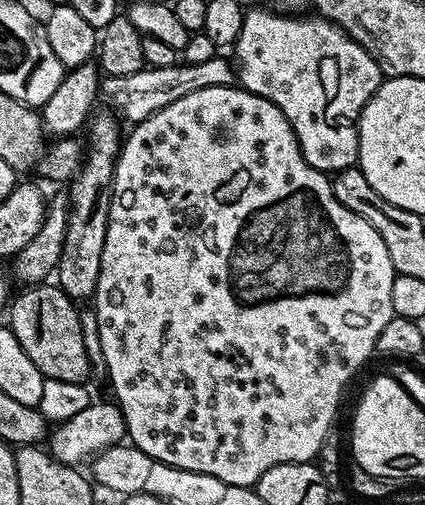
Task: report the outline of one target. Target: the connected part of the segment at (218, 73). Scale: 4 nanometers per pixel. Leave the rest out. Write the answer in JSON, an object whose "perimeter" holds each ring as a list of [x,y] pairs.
{"perimeter":[[[214,53],[207,61],[187,63],[178,61],[172,67],[151,67],[146,65],[139,73],[131,73],[131,77],[102,78],[99,83],[99,95],[110,112],[116,113],[129,125],[142,123],[151,113],[159,113],[159,109],[167,109],[171,101],[179,101],[179,97],[187,97],[187,93],[195,93],[195,89],[211,89],[212,87],[228,87],[234,82],[235,67],[224,59],[224,54]]]}

